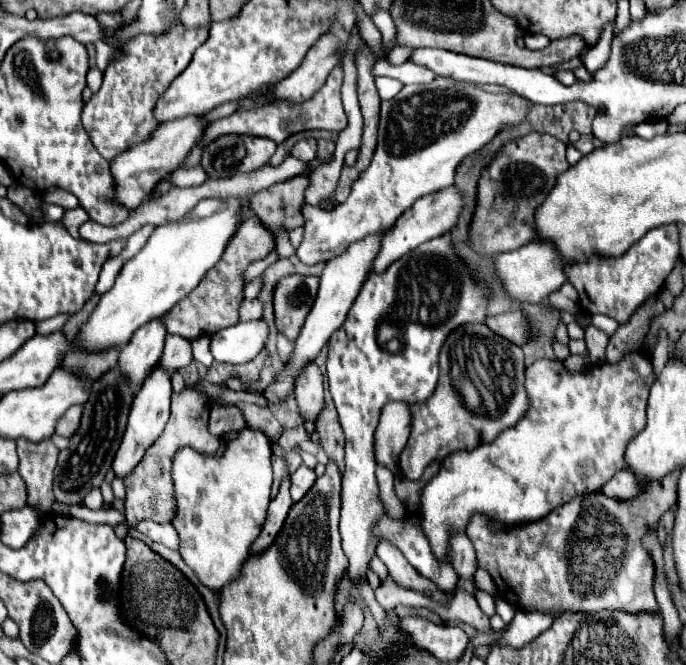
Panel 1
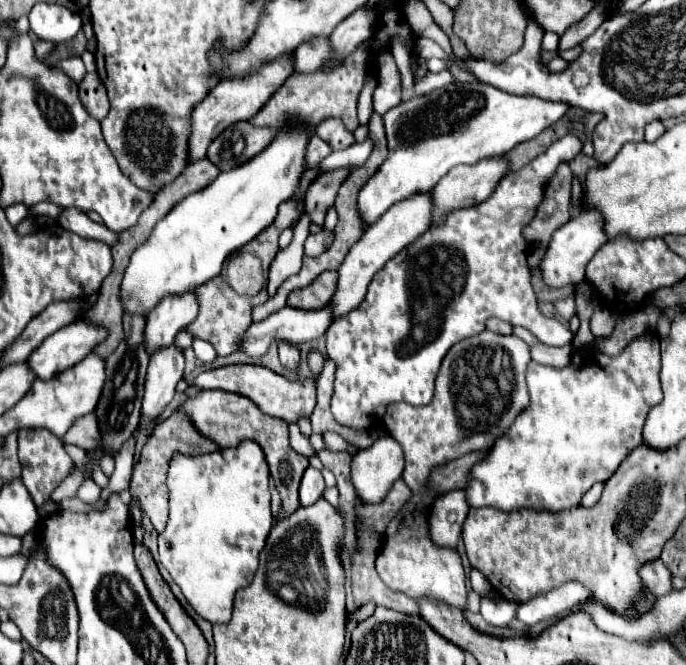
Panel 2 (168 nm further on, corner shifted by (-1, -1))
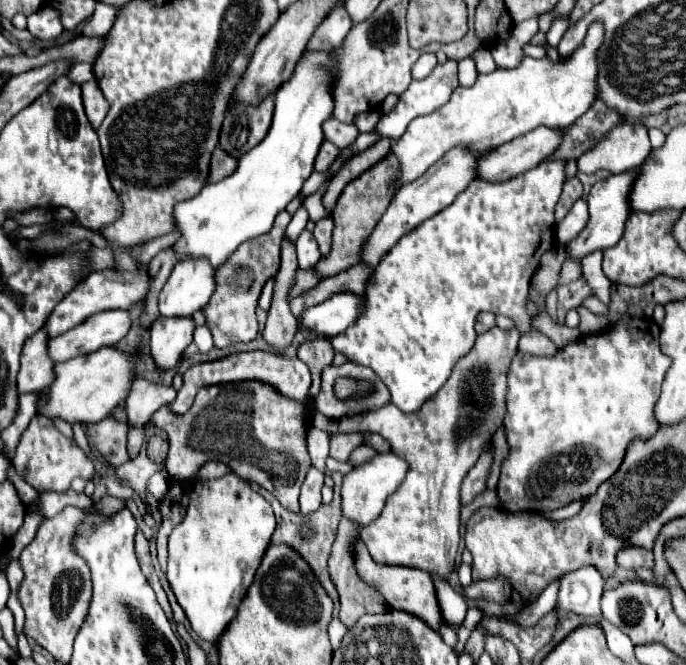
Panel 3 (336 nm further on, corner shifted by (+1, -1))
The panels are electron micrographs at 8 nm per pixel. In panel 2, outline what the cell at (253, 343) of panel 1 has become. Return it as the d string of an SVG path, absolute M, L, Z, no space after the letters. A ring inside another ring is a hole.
M284 307L278 313L272 313L270 317L266 317L266 321L254 321L254 325L250 325L250 329L246 329L246 337L242 337L242 353L246 353L248 357L262 357L268 353L270 345L274 341L290 341L294 345L304 343L304 341L312 341L318 339L320 335L326 333L326 329L330 327L330 309L318 309L318 311L302 311L302 309L290 309Z

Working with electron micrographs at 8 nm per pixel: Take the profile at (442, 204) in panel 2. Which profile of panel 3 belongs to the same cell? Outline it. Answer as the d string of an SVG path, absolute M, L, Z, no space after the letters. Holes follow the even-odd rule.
M536 127L534 131L522 135L522 137L516 137L496 149L492 149L492 153L488 153L488 157L480 159L478 163L478 177L480 179L486 179L486 181L506 181L506 179L512 179L528 169L534 169L536 165L540 165L540 161L548 159L550 155L554 155L560 147L560 141L562 141L562 135L564 135L564 129L548 129L548 127Z

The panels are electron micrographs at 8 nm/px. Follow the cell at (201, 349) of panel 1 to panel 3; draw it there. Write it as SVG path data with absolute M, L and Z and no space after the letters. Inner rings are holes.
M204 325L200 329L194 331L194 343L198 345L200 351L208 351L214 343L212 343L212 335L210 335L210 329Z

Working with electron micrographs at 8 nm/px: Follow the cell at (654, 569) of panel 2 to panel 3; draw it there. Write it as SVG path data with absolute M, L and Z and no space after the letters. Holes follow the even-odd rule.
M628 545L620 549L620 553L616 553L616 563L618 567L624 567L624 569L636 569L636 567L652 569L652 551Z

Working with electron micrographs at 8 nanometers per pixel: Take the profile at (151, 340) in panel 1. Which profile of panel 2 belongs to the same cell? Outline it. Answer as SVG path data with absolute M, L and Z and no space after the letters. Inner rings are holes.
M194 291L162 299L156 305L156 309L152 309L146 317L146 329L144 329L146 353L152 355L158 349L172 345L174 335L186 325L190 325L196 313L198 313L198 303Z

